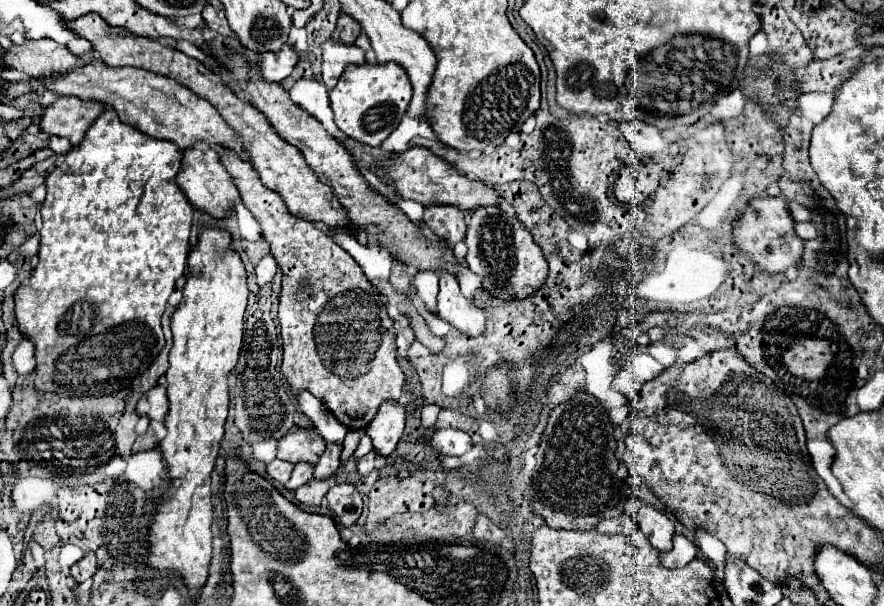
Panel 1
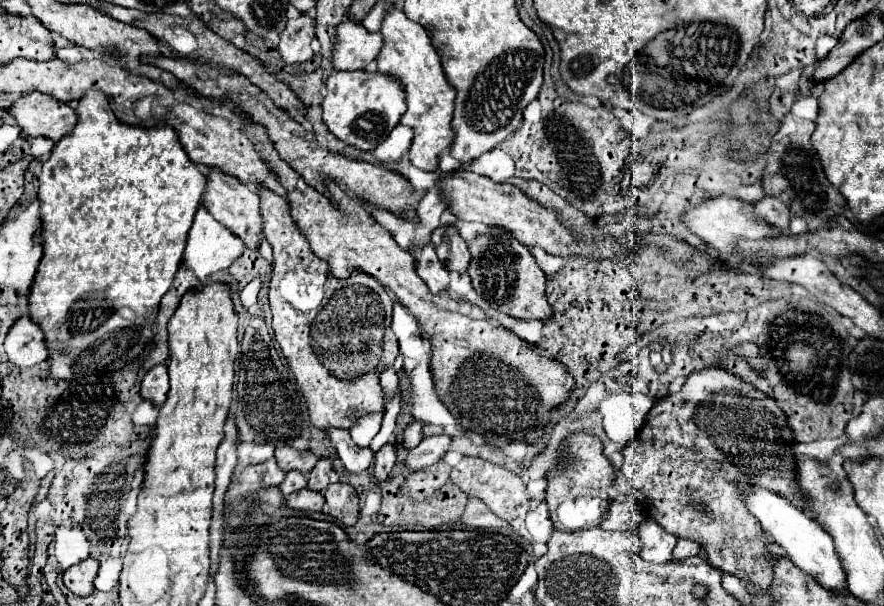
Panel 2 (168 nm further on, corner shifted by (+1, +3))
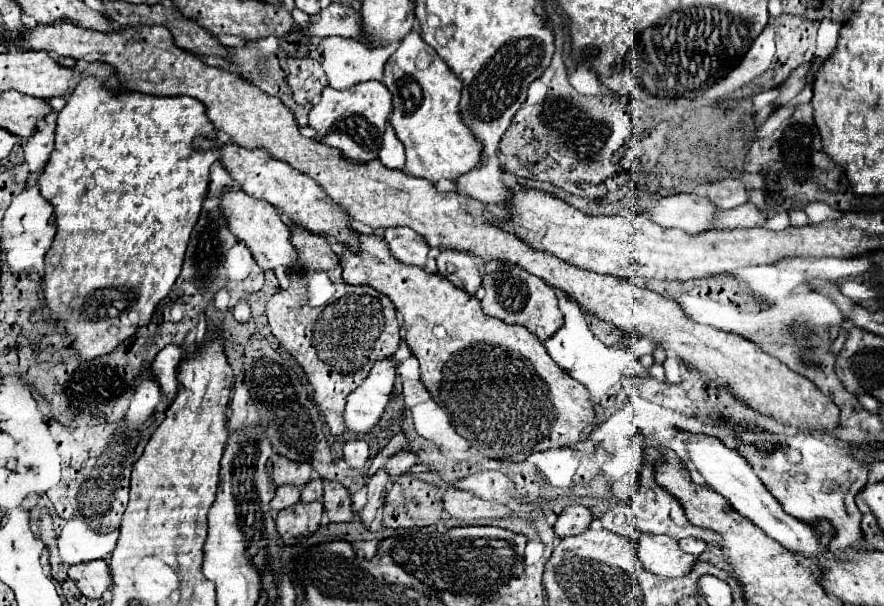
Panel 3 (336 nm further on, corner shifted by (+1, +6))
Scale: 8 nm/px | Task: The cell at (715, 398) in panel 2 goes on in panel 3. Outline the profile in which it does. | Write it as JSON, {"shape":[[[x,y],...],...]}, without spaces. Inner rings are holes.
{"shape":[[[646,448],[644,450],[644,462],[640,468],[640,490],[638,494],[632,498],[632,506],[634,506],[634,516],[638,520],[638,530],[642,534],[666,534],[670,538],[686,538],[686,536],[694,536],[694,538],[702,538],[704,542],[714,542],[718,544],[718,534],[710,534],[710,530],[702,530],[698,526],[690,526],[690,522],[684,516],[682,506],[678,504],[678,500],[672,498],[670,492],[662,490],[656,482],[654,482],[654,460],[660,458],[660,450],[656,448]]]}

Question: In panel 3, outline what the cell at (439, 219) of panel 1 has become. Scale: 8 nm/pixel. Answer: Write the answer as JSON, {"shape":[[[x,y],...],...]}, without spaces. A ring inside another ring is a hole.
{"shape":[[[442,250],[436,264],[438,264],[438,272],[444,278],[448,278],[456,288],[468,292],[470,296],[476,294],[476,290],[482,286],[478,264],[470,254]]]}

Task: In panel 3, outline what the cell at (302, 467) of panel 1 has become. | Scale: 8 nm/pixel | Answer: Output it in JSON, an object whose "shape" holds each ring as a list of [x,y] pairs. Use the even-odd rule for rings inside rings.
{"shape":[[[280,486],[276,488],[276,496],[270,502],[272,512],[280,512],[288,506],[294,506],[300,500],[300,490],[294,490],[294,486]]]}

